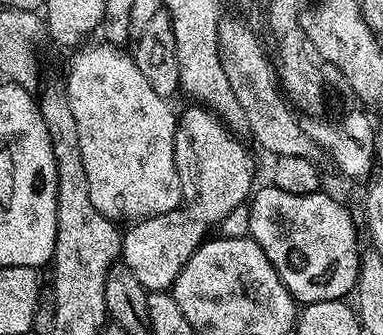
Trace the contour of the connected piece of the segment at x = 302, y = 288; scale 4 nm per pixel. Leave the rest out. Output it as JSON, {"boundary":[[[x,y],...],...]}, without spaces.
{"boundary":[[[266,184],[261,191],[259,190],[252,195],[248,203],[248,237],[253,238],[255,244],[263,248],[263,252],[267,252],[267,260],[271,260],[275,272],[279,272],[287,292],[291,292],[298,304],[327,300],[340,302],[348,299],[357,285],[362,256],[362,251],[357,250],[357,226],[348,210],[340,206],[331,195],[325,194],[326,192],[295,196],[295,192],[283,192],[272,184]]]}

